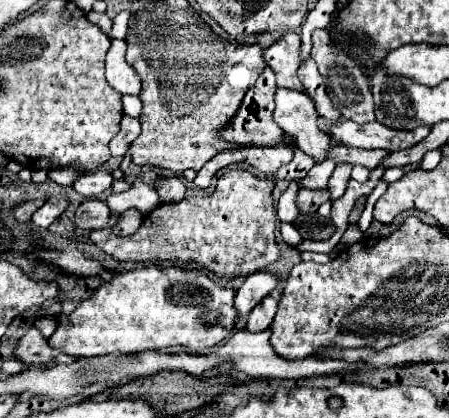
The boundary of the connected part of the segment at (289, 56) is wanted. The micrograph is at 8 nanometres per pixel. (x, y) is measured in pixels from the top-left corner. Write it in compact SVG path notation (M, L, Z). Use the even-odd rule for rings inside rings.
M287 32L279 42L275 42L269 50L265 50L265 62L269 68L273 68L277 76L277 86L303 92L301 82L297 78L297 68L301 62L299 54L301 54L301 38L295 32Z

